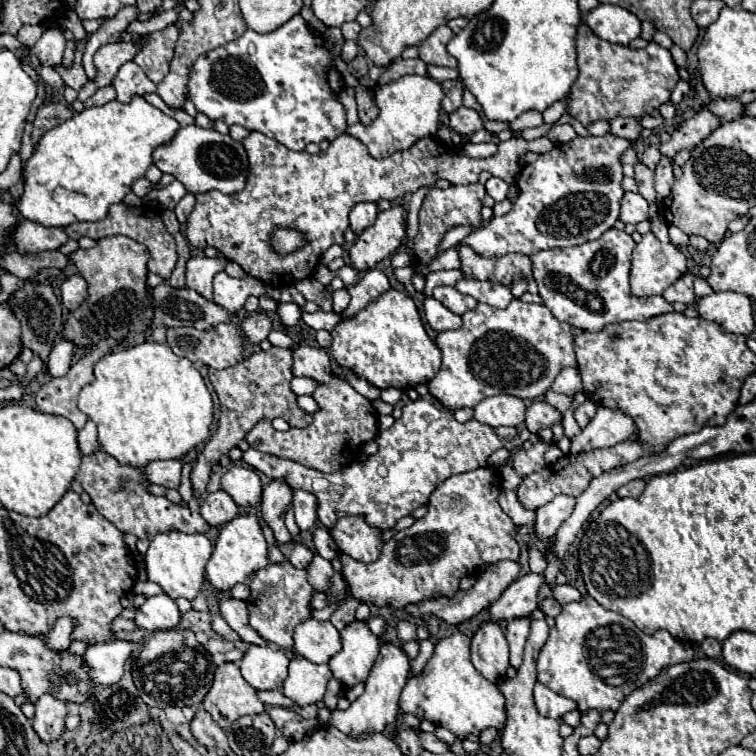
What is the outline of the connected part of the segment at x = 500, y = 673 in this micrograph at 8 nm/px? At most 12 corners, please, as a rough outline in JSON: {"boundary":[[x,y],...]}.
{"boundary":[[483,621],[471,663],[489,681],[505,679],[509,647],[499,623]]}

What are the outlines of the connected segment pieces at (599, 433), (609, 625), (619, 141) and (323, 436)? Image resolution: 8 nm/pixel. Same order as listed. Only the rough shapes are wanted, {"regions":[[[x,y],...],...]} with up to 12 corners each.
{"regions":[[[599,405],[571,453],[639,441],[625,411]],[[593,597],[563,605],[537,679],[579,713],[617,711],[693,661]],[[617,135],[555,145],[525,165],[503,217],[419,269],[535,255],[599,239],[619,219]],[[293,349],[293,375],[321,385],[305,429],[261,419],[245,441],[333,473],[377,435],[377,411],[331,375],[325,349]]]}

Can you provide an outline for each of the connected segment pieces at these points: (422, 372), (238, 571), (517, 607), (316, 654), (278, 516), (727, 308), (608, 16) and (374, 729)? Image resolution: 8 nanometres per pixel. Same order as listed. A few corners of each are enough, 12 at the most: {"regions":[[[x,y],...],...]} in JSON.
{"regions":[[[389,289],[331,331],[333,359],[379,389],[427,383],[441,351]],[[257,515],[221,527],[207,579],[229,591],[269,563]],[[527,573],[489,605],[491,619],[539,609],[545,575]],[[309,619],[295,629],[295,651],[327,663],[341,649],[329,621]],[[285,479],[263,487],[261,513],[279,543],[291,543],[285,507],[293,489]],[[731,291],[697,301],[703,319],[727,333],[755,331],[751,303]],[[599,5],[585,15],[609,43],[629,45],[641,21],[623,7]],[[391,643],[349,709],[331,713],[347,737],[395,725],[409,677],[407,655]]]}

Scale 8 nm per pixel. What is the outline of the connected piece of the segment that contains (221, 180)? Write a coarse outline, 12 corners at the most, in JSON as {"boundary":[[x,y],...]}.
{"boundary":[[199,125],[153,153],[189,193],[239,193],[243,145]]}

